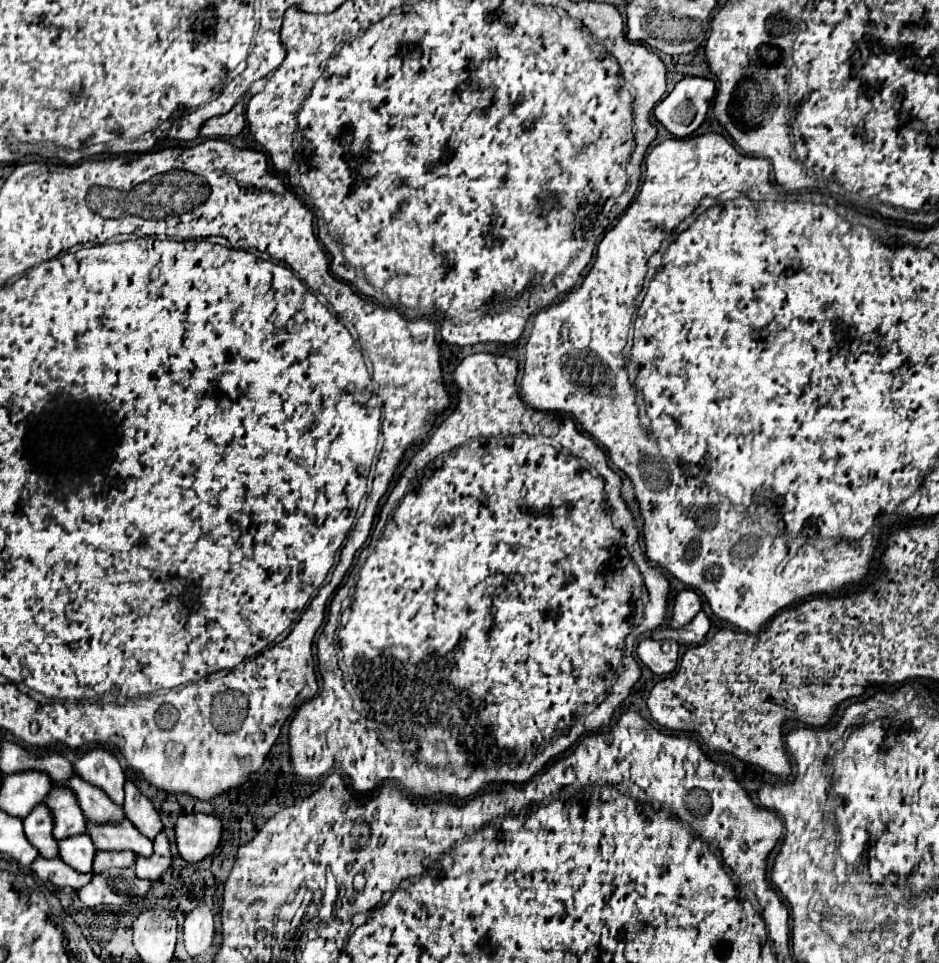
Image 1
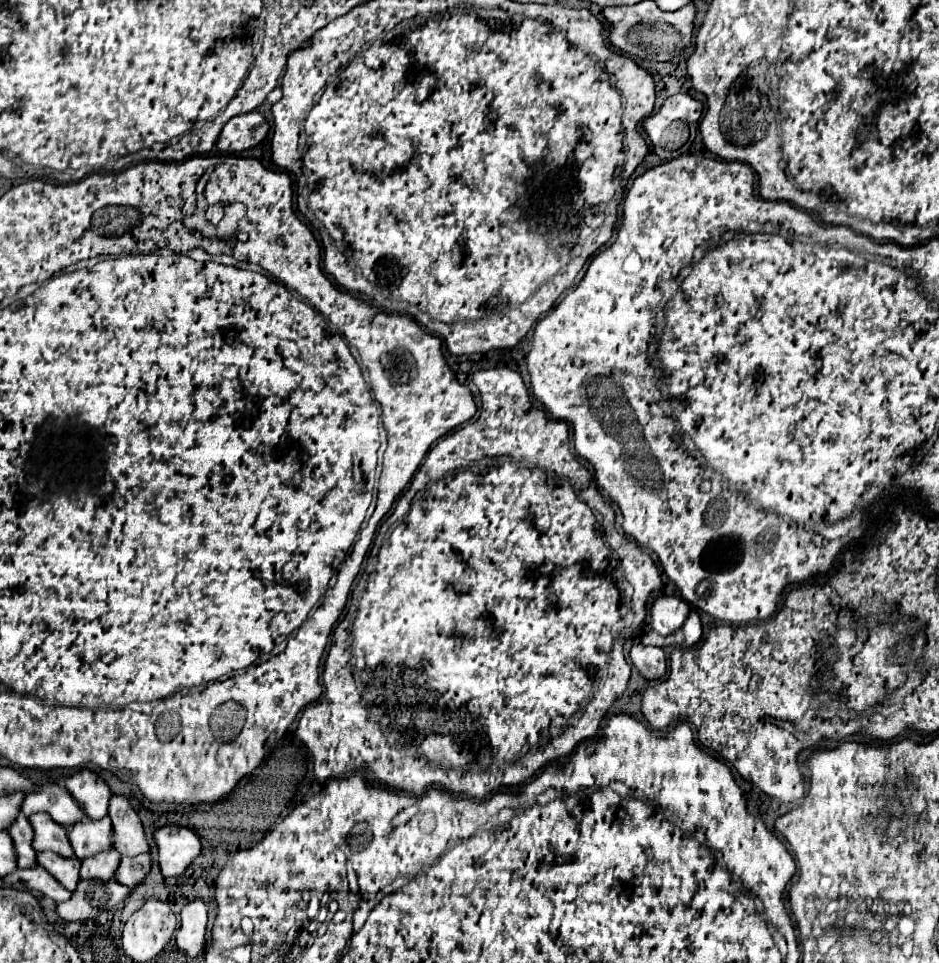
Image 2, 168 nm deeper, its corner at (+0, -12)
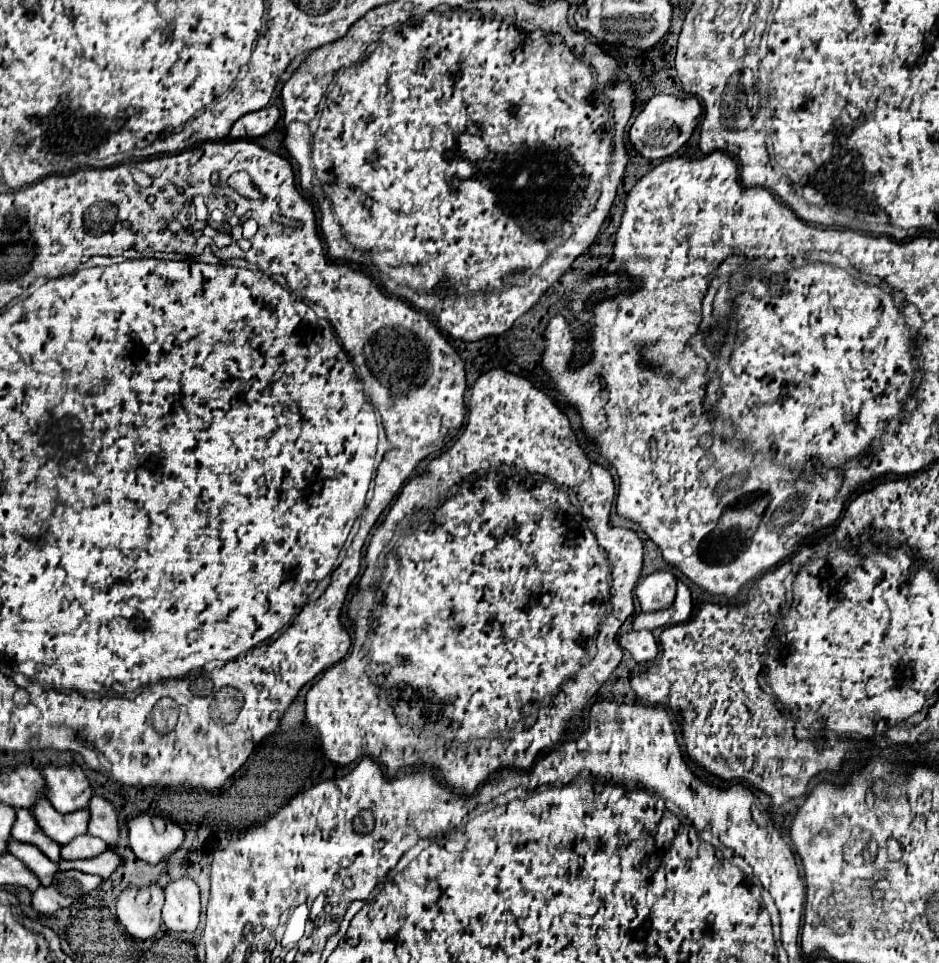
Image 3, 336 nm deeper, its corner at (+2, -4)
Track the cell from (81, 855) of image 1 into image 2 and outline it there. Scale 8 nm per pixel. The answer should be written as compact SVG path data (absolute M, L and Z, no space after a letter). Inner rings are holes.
M41 851L37 853L37 863L45 867L65 889L73 891L79 883L79 859L61 859L59 855L53 855L53 851Z

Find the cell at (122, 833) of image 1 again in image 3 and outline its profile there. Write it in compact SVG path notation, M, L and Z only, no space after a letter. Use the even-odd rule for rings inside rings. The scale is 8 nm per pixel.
M41 799L33 809L33 815L43 829L45 835L51 835L53 841L59 845L67 845L75 835L87 833L87 811L75 811L75 813L59 813L47 799Z

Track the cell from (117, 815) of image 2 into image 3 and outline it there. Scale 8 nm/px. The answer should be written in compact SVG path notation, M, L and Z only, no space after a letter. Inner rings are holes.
M93 795L89 805L91 821L89 821L89 833L103 839L107 845L115 845L121 837L119 827L119 809L107 801L105 797Z

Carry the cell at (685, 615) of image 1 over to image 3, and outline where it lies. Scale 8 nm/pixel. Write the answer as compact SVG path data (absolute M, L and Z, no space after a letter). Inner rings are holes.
M655 571L641 579L635 587L635 595L641 603L643 613L663 611L671 607L671 603L675 601L675 587L677 579L667 571Z

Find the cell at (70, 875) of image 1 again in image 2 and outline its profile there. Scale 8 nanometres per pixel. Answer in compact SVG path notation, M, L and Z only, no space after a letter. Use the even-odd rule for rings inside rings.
M31 867L31 869L17 869L17 871L13 871L13 873L9 873L9 875L5 875L3 877L3 881L7 883L7 885L13 885L13 883L17 883L17 881L21 881L21 883L25 883L25 887L27 889L31 889L31 891L39 891L41 895L47 895L47 897L51 897L53 901L65 901L65 899L69 899L69 891L65 891L65 887L61 887L43 867Z

